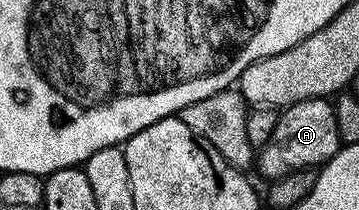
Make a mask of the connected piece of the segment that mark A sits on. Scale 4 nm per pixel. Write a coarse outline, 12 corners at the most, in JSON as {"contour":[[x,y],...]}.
{"contour":[[330,99],[279,112],[257,152],[268,181],[340,155]]}

